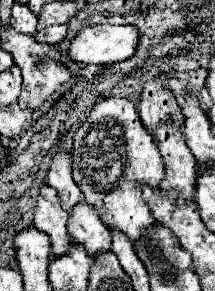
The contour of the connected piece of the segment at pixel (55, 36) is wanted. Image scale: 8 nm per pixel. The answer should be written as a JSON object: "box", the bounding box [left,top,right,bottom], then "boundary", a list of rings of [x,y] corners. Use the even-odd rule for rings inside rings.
{"box":[35,24,67,44],"boundary":[[[61,24],[61,26],[47,26],[43,30],[39,30],[35,34],[35,40],[37,42],[47,42],[47,44],[59,44],[61,40],[65,40],[67,36],[67,24]]]}

